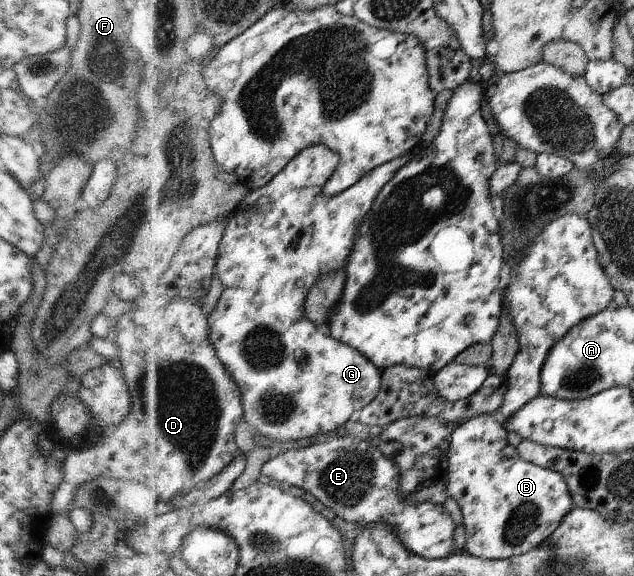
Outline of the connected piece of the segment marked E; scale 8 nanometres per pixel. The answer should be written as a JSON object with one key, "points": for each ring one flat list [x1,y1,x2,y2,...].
{"points":[[329,437,324,443,311,445,310,443,300,449,291,449,286,453,274,455,263,468,267,477,281,481,295,487,300,487,312,493,325,506,334,510,345,521,356,521,363,527,377,522,389,522,396,527,398,538,402,544,415,555,429,559,446,558,453,551,453,533,455,523,443,504,431,502,407,505,403,503,405,496,398,491,398,467,395,460,385,456,379,447,377,439,360,439,352,437]]}

